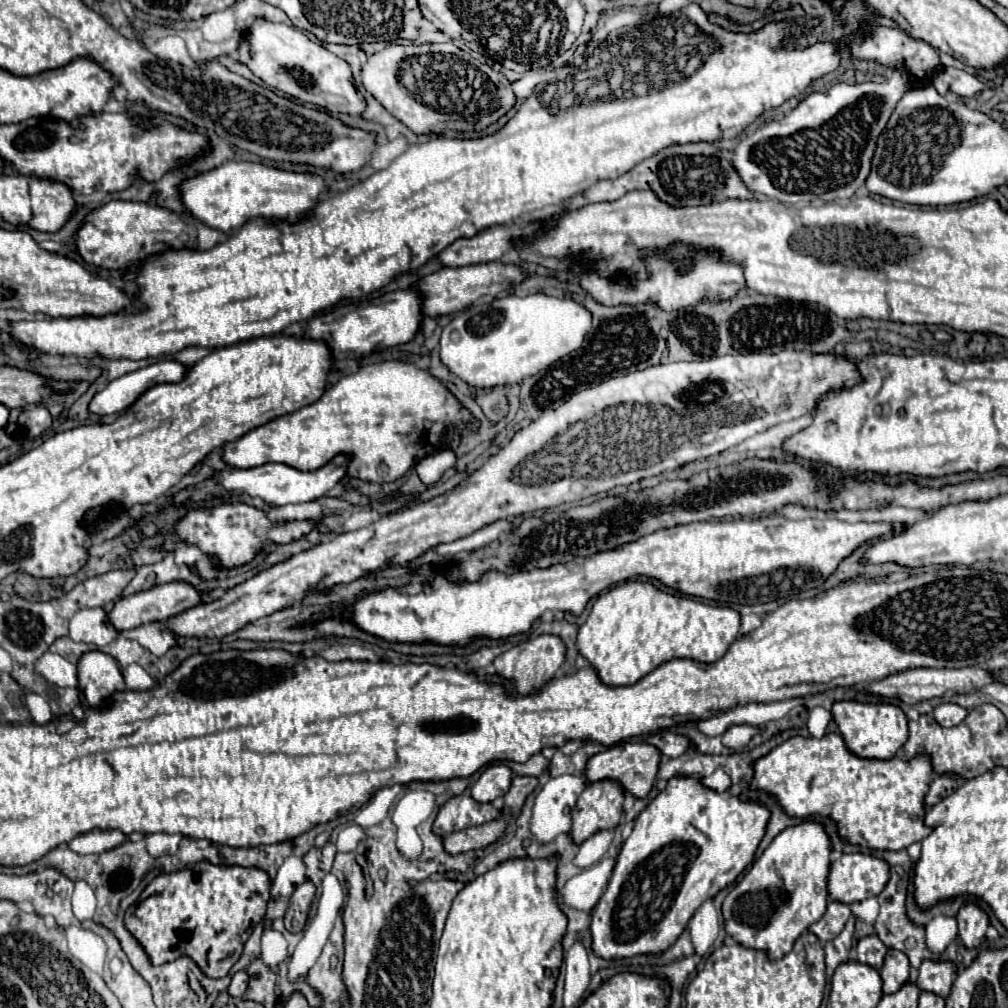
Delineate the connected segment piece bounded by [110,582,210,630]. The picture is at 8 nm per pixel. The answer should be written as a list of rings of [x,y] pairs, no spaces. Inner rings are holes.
[[[168,582],[162,586],[152,586],[150,590],[120,598],[114,606],[114,610],[110,612],[110,622],[114,624],[116,630],[130,630],[136,628],[140,624],[148,624],[148,622],[160,622],[166,620],[170,616],[176,616],[188,608],[194,608],[200,602],[206,602],[210,596],[210,592],[198,592],[194,586],[190,586],[188,582]]]

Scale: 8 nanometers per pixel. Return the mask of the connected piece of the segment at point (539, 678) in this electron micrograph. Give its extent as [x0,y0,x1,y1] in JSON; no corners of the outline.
[494,634,566,694]

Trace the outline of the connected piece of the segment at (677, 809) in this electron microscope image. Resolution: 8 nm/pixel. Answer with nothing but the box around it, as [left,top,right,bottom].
[590,776,770,960]

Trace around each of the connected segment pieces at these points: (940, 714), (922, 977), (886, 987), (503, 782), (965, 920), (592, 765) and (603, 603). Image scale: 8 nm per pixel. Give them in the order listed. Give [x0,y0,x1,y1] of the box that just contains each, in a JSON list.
[[932,704,968,726],[918,960,954,996],[880,948,910,994],[470,764,514,802],[956,902,988,948],[586,742,660,798],[578,580,740,686]]

